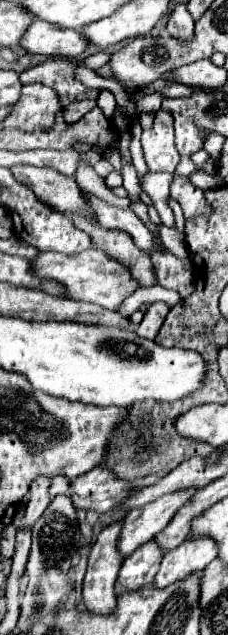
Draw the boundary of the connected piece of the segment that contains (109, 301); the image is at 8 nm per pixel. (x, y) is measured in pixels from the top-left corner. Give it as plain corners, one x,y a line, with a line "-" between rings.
90,247
84,253
78,255
62,255
62,253
50,253
50,251
42,251
38,253
34,259
28,261
32,273
42,279
42,281
56,281
58,285
62,285
64,297
66,299
74,299
74,301
86,301
86,303
96,303
102,305
106,309
118,309
118,305
122,303
124,297
128,297
132,291
136,291
136,281
132,279
130,271
110,259
106,253
102,253
96,247

